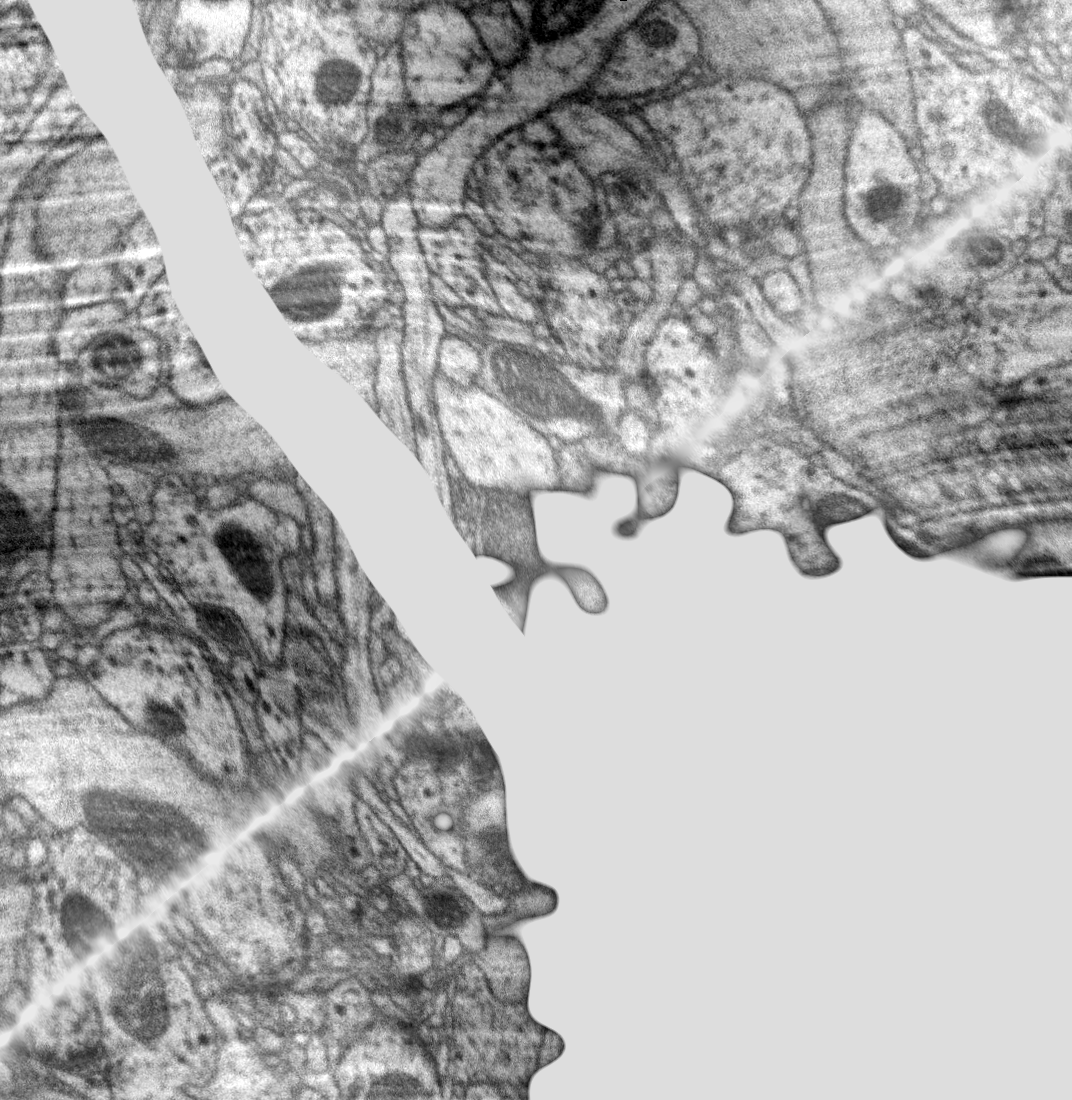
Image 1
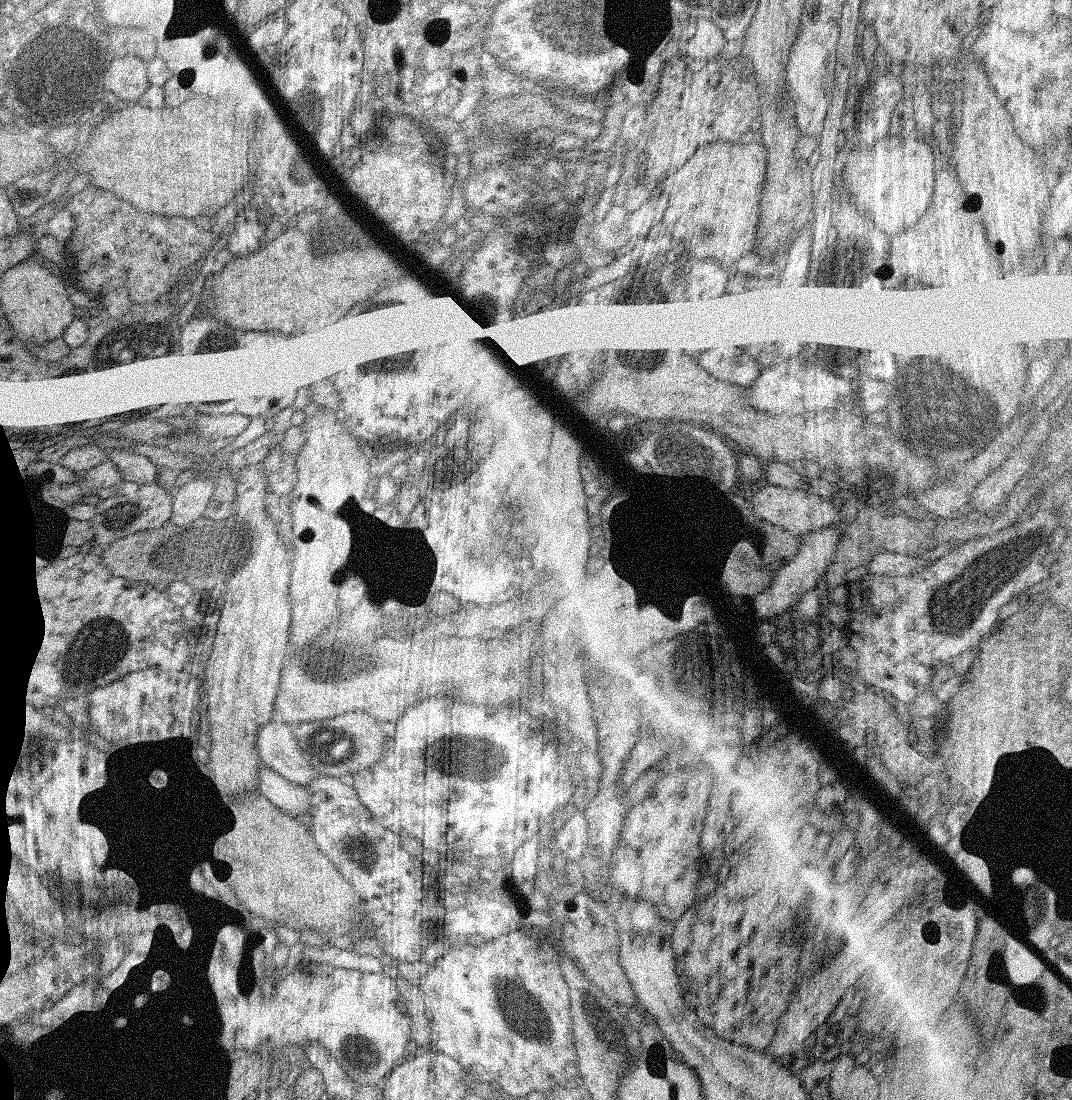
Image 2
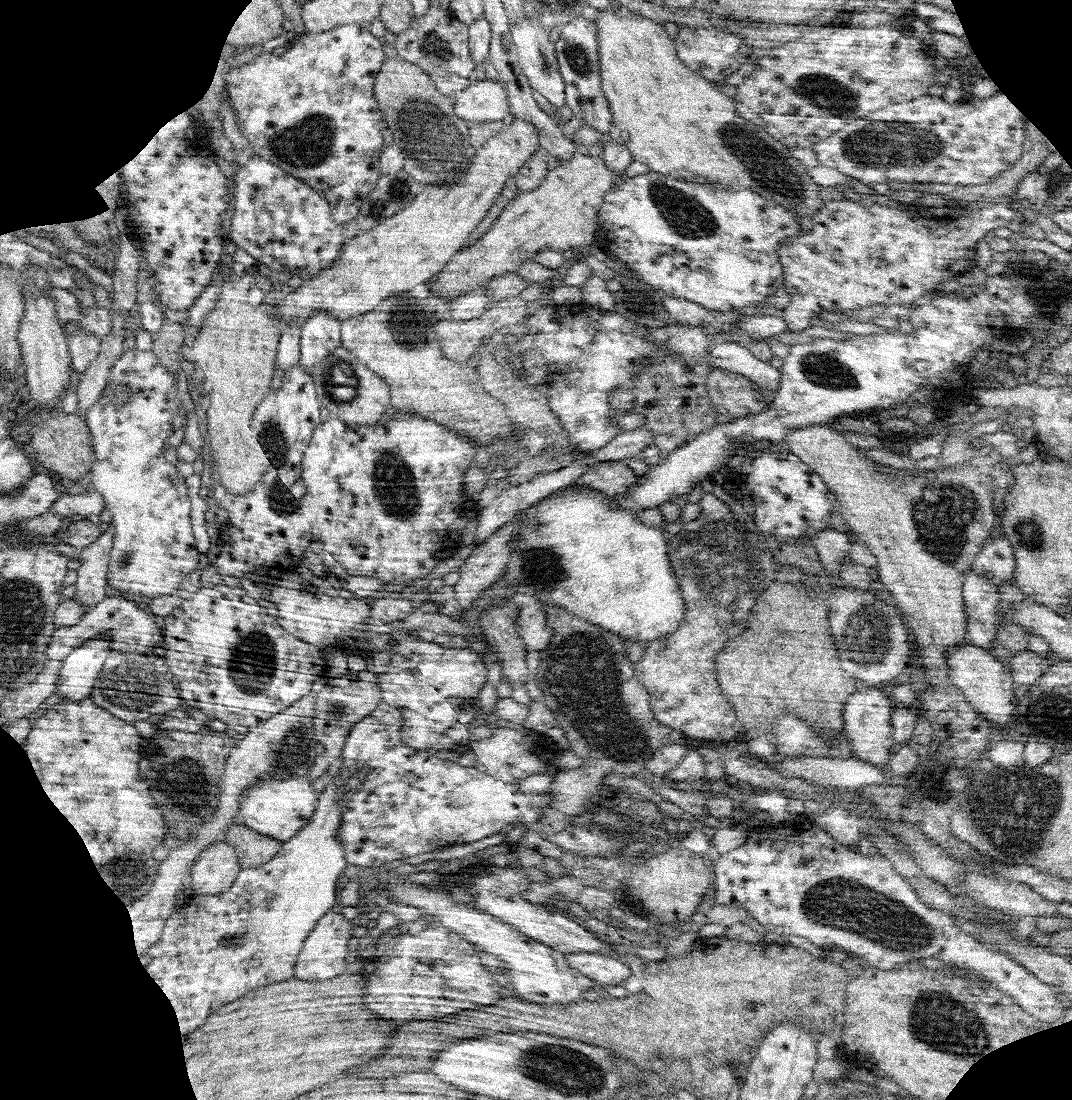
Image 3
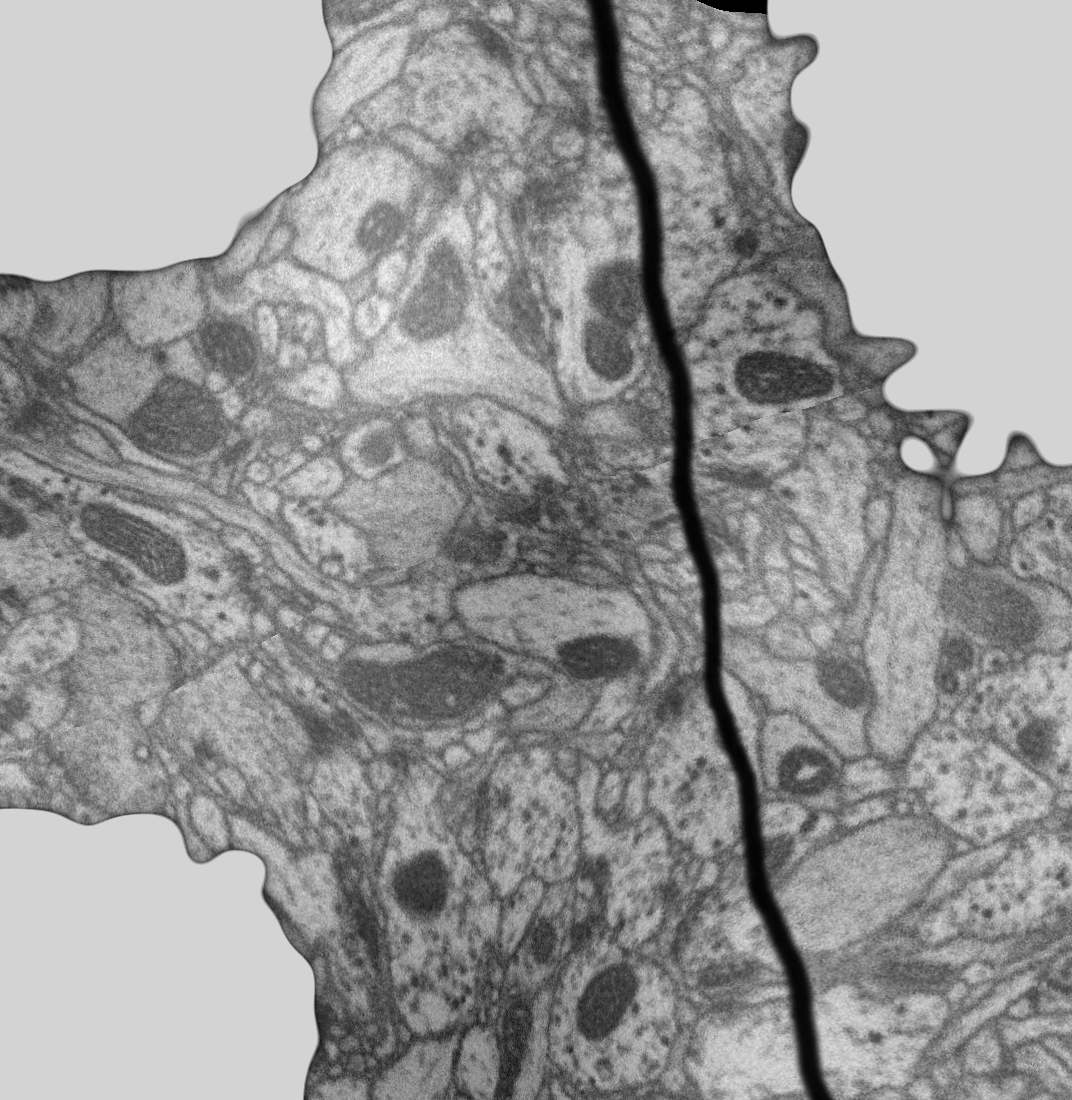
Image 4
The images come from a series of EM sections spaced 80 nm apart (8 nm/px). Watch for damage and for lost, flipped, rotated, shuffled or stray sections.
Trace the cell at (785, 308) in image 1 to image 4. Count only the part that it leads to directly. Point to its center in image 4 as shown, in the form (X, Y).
(210, 823)

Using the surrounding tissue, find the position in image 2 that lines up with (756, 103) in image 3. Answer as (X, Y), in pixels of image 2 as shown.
(301, 211)

